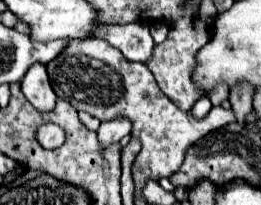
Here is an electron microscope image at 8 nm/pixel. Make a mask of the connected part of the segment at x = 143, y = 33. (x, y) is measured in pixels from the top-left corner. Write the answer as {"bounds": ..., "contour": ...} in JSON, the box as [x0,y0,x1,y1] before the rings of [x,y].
{"bounds":[93,24,155,64],"contour":[[[107,24],[101,30],[93,30],[95,38],[107,40],[111,46],[119,48],[127,60],[137,60],[147,64],[151,50],[155,46],[149,24]]]}

